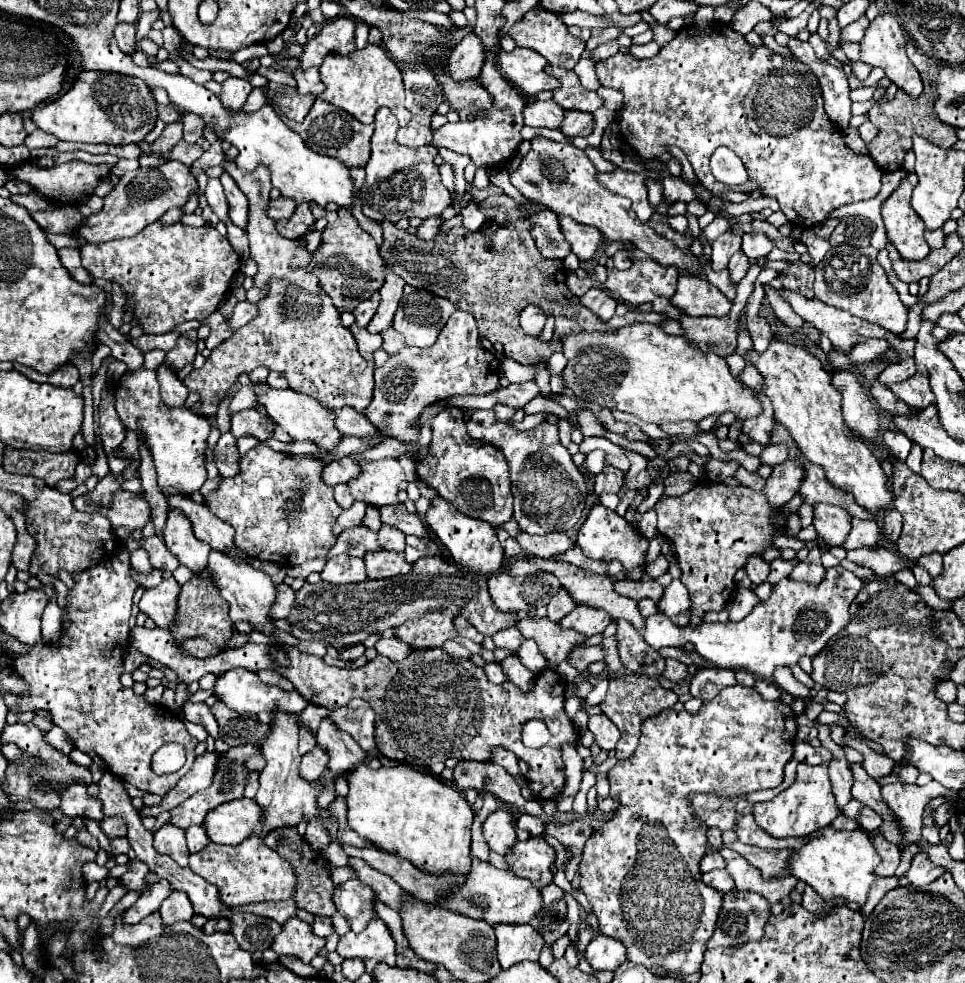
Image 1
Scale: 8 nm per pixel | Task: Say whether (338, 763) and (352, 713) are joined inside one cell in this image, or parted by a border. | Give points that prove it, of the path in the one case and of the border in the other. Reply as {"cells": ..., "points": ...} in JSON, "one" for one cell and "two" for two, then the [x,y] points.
{"cells":"two","points":[[329,716],[334,725],[338,726],[338,729],[349,733],[357,741],[357,744],[369,754]]}

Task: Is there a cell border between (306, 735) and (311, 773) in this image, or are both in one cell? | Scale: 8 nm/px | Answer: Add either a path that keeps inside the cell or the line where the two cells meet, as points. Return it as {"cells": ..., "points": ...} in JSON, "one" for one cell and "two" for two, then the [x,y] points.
{"cells":"two","points":[[302,755],[305,755],[307,752],[310,752],[313,748],[315,748],[315,746],[318,745]]}

